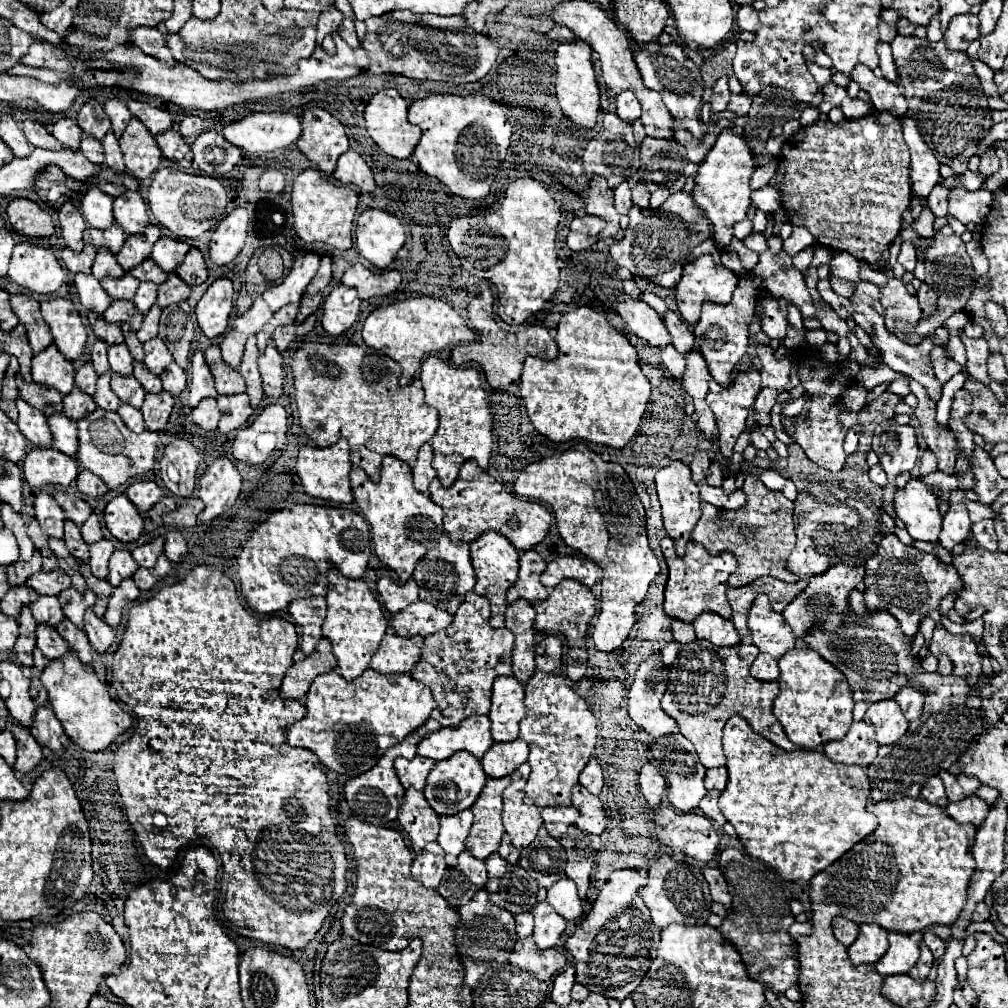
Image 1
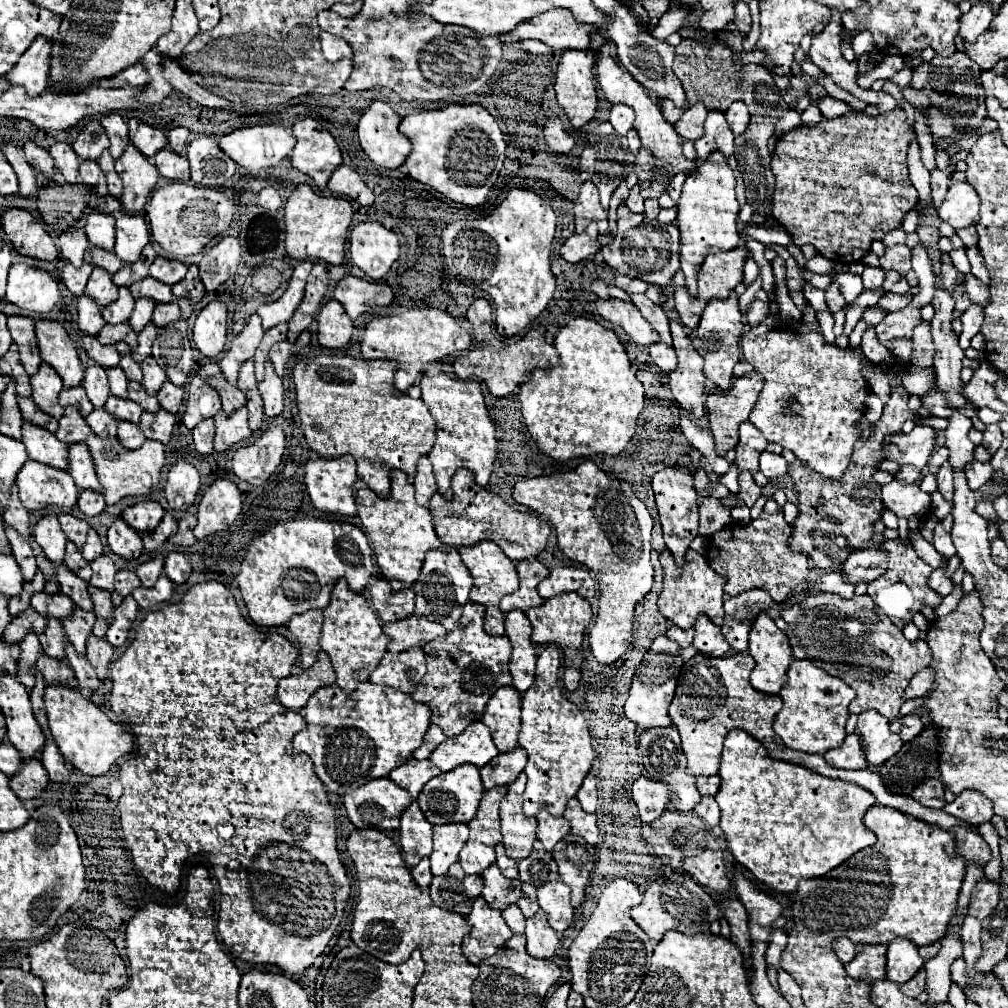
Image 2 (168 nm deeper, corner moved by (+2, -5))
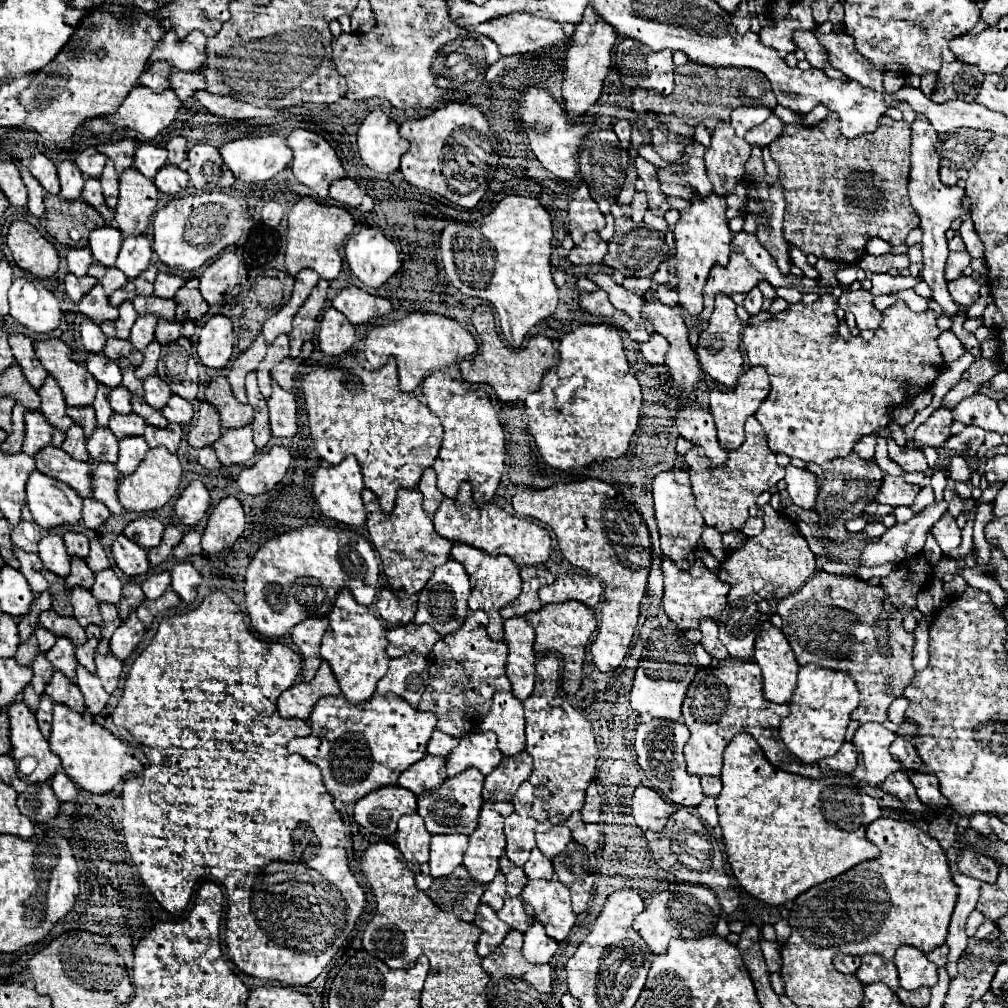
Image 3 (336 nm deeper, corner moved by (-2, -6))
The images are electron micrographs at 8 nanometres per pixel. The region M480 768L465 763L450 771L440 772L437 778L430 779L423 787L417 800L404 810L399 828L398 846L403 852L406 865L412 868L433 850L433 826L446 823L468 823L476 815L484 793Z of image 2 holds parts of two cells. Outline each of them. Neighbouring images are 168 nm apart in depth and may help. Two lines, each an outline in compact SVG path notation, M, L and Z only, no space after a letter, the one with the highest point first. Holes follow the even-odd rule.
M465 763L450 771L440 772L437 778L430 779L421 794L418 794L417 802L426 820L433 826L455 822L467 824L476 815L484 790L480 768Z
M417 800L404 810L399 828L398 846L406 865L412 868L433 850L433 825L426 820Z

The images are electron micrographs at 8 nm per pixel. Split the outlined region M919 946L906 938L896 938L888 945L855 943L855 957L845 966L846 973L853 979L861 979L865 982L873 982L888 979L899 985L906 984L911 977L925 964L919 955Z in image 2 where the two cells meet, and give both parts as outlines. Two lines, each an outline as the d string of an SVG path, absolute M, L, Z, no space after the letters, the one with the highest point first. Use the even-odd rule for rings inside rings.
M896 938L887 945L887 960L886 960L886 978L893 983L899 985L906 984L911 977L916 975L917 971L925 964L922 957L919 955L919 946L912 943L906 938Z
M855 943L855 957L845 966L853 979L873 982L886 978L887 945Z

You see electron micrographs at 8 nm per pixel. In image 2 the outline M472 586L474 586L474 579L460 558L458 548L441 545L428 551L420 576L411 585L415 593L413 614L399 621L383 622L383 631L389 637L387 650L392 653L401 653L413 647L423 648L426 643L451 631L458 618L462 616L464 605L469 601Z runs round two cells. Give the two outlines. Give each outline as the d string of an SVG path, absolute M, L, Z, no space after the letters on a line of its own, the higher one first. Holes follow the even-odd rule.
M441 545L426 553L418 580L411 585L415 593L415 609L413 614L425 619L441 623L447 631L451 631L462 616L463 608L469 601L474 579L460 558L458 548Z
M415 614L399 621L383 622L383 631L389 637L387 650L392 653L401 653L413 647L423 648L426 643L447 633L441 623Z

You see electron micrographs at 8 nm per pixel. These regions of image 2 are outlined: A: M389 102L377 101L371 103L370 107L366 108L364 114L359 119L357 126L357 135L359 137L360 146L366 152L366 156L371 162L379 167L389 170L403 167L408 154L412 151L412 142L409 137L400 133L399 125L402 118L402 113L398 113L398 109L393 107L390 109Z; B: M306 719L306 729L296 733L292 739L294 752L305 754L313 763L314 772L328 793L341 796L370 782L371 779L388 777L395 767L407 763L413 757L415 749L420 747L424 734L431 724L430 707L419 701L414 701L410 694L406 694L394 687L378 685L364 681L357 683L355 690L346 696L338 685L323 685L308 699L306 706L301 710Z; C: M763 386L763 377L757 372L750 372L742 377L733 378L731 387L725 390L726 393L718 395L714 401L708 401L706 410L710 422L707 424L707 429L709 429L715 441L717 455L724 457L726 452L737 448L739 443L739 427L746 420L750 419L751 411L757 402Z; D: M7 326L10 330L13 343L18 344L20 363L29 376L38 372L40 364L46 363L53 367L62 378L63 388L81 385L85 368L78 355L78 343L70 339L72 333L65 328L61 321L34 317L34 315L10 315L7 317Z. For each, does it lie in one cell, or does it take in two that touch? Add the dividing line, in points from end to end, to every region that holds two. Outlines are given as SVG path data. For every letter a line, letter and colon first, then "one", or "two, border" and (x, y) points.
A: one
B: one
C: one
D: two, border (36, 318), (34, 330), (42, 361)

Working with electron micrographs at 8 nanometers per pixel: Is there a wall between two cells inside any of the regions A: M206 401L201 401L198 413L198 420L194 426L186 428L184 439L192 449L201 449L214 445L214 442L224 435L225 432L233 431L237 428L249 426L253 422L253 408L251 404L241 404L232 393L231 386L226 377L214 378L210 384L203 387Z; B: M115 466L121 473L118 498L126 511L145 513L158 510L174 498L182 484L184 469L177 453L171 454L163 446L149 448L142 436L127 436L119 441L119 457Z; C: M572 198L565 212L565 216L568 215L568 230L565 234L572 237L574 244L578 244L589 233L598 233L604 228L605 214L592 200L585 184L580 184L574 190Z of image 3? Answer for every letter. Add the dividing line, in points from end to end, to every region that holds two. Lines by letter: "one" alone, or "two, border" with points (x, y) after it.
A: two, border (206, 401), (218, 414), (221, 430), (224, 433)
B: two, border (149, 448), (145, 453), (144, 459), (132, 473), (121, 475)
C: one

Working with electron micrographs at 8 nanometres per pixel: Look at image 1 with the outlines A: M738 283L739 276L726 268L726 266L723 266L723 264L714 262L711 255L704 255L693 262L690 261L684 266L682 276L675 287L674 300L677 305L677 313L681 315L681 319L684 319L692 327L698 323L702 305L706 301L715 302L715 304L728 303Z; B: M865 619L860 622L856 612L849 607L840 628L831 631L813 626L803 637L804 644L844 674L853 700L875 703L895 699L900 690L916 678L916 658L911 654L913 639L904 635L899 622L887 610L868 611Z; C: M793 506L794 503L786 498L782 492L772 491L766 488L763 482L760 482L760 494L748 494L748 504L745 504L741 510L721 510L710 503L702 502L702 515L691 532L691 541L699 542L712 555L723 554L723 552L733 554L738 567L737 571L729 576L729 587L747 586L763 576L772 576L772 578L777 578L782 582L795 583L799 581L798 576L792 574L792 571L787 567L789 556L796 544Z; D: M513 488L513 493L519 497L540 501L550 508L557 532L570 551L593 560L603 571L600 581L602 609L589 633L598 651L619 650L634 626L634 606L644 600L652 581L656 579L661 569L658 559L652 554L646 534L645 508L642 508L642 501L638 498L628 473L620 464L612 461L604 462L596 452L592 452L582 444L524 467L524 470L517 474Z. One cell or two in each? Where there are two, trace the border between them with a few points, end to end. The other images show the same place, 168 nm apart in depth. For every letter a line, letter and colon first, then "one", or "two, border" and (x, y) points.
A: one
B: one
C: one
D: one

